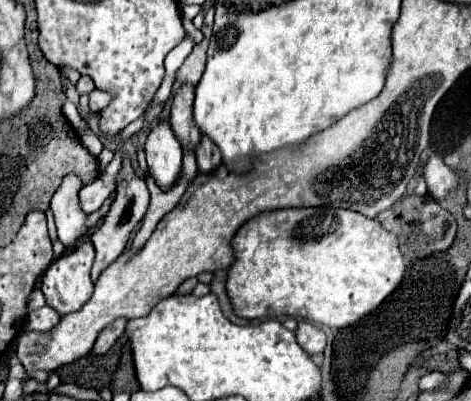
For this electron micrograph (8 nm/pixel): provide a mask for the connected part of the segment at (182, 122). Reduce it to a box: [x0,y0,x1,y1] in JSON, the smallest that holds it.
[169,86,201,152]

